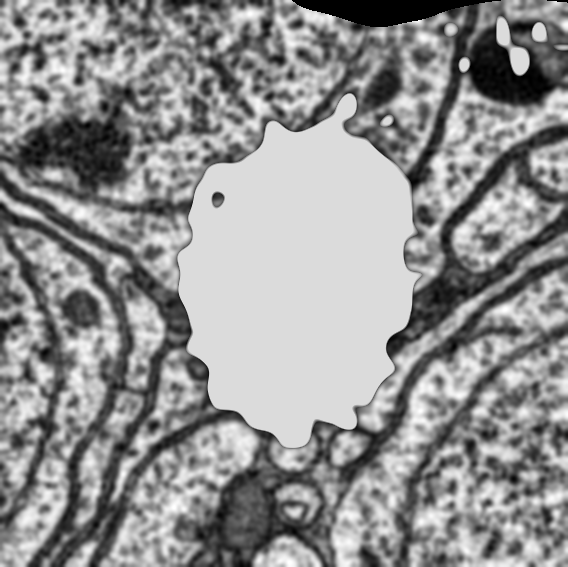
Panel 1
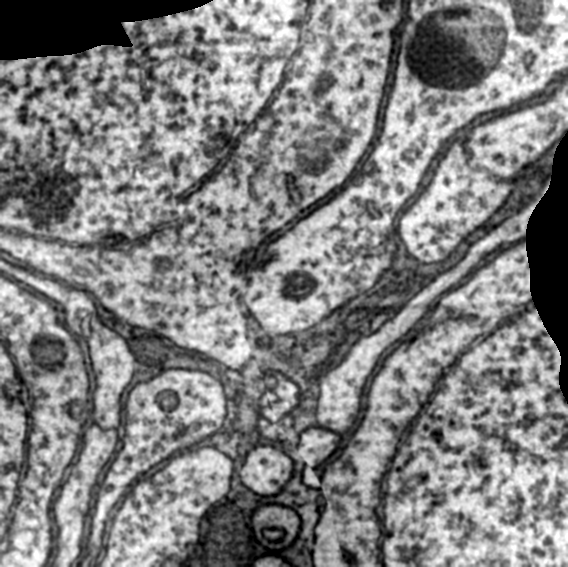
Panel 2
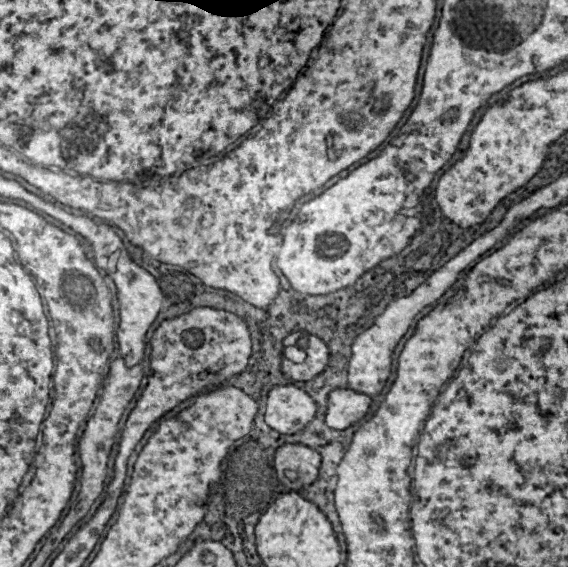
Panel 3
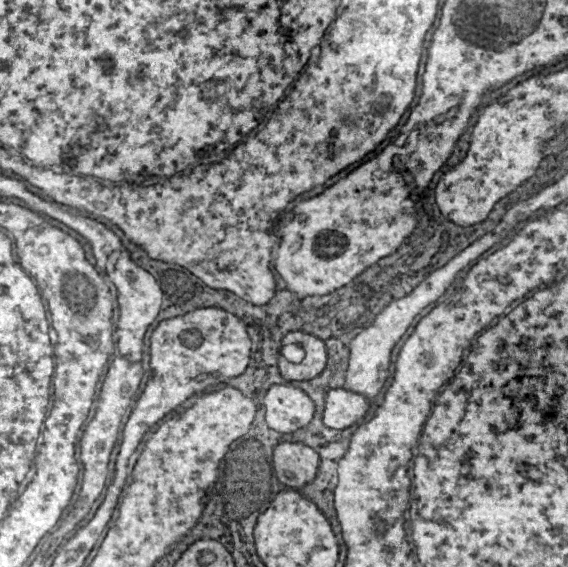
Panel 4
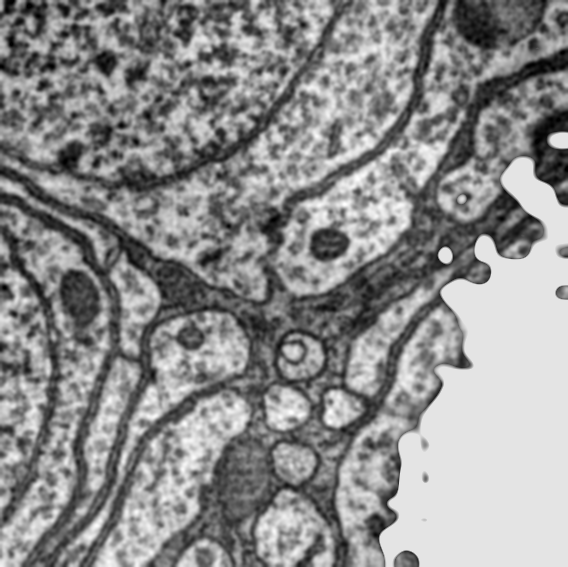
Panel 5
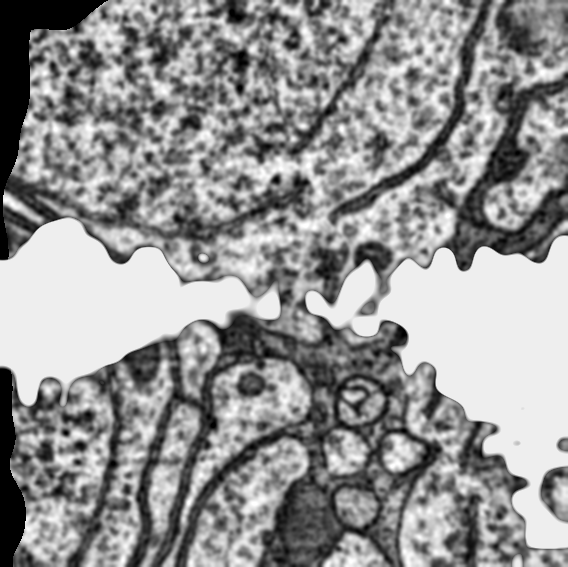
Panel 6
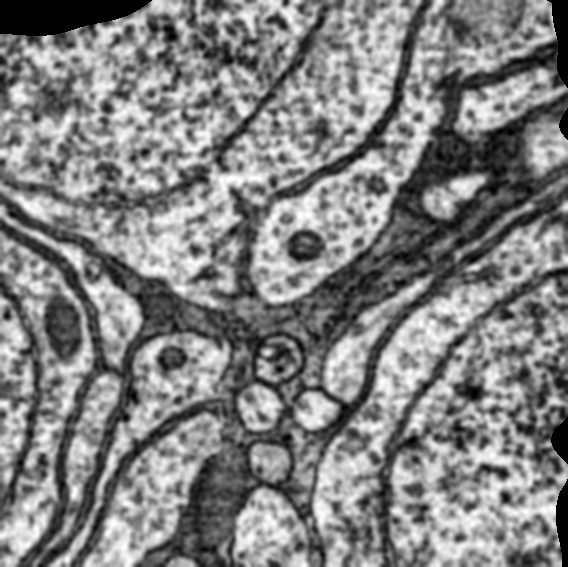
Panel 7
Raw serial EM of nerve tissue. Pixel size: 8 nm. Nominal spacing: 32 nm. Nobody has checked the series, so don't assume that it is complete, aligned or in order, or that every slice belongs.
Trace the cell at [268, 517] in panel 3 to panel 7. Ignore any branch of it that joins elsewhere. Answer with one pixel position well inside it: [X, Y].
[269, 537]

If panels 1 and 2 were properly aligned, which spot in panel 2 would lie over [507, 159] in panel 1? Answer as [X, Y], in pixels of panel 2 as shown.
[450, 146]

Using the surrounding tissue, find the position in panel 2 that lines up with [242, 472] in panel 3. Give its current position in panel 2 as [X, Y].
[219, 533]

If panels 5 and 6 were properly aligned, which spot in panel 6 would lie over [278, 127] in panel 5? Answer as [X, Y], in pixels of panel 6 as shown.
[321, 142]

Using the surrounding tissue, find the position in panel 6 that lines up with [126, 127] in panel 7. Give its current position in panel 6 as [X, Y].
[199, 154]

